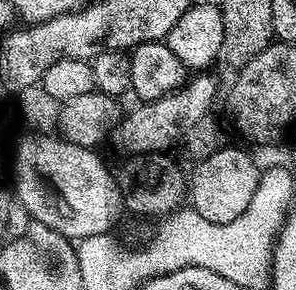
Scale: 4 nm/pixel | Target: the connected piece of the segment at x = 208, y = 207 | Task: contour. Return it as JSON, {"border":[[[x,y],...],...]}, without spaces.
{"border":[[[220,145],[213,156],[195,164],[191,171],[191,210],[202,213],[202,217],[206,217],[206,221],[225,223],[234,221],[234,217],[242,217],[246,205],[250,205],[250,197],[254,197],[254,189],[258,189],[261,168],[256,167],[255,161],[242,148]]]}

